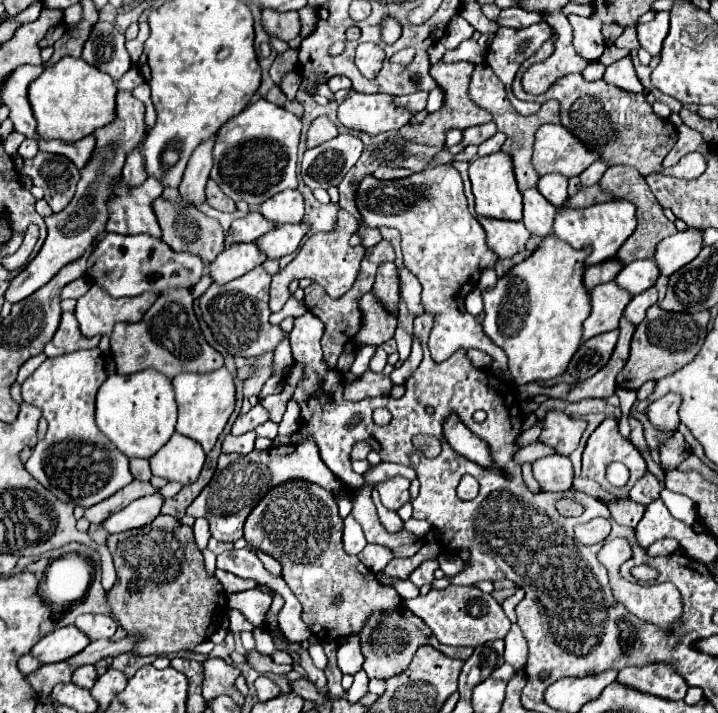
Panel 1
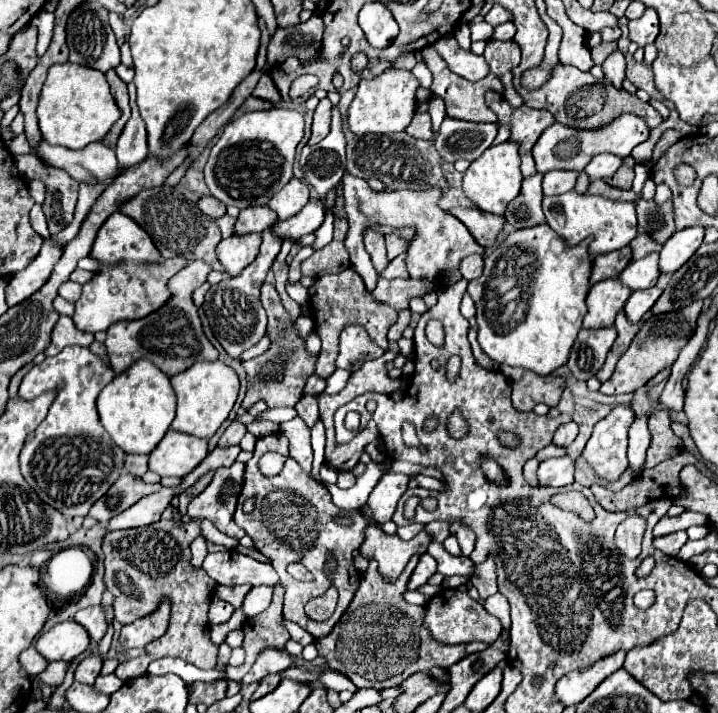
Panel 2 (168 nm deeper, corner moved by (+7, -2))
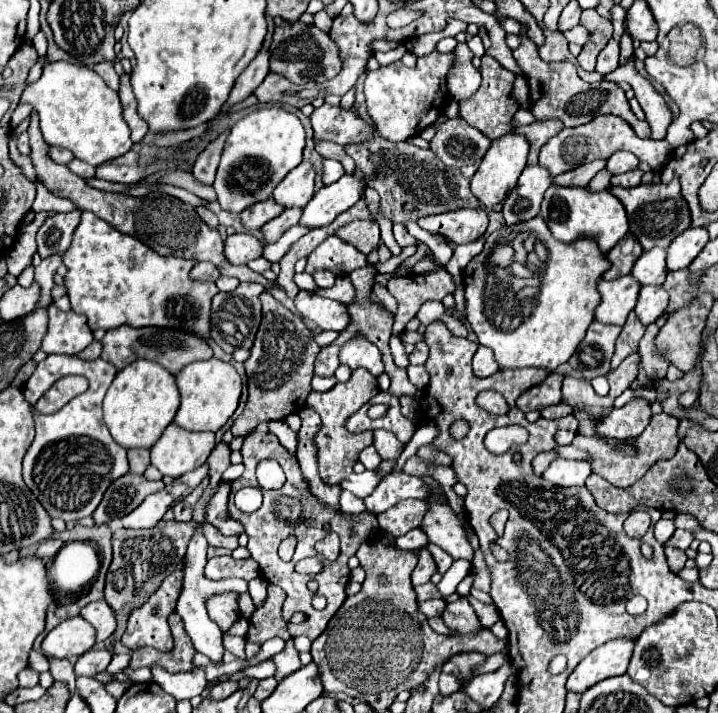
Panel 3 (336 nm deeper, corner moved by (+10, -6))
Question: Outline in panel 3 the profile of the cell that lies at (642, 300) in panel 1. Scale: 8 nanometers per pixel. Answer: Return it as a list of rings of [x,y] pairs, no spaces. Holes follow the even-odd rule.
[[[644,286],[640,290],[638,304],[636,304],[634,312],[640,318],[640,322],[644,326],[648,326],[648,324],[656,322],[656,318],[666,312],[668,300],[670,300],[670,296],[662,286]]]

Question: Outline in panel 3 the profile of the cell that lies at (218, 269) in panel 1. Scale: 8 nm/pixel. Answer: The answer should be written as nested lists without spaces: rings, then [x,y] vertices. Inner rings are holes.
[[[240,232],[240,234],[228,236],[226,246],[224,246],[224,256],[230,264],[246,264],[254,258],[260,258],[262,248],[264,244],[256,236]]]

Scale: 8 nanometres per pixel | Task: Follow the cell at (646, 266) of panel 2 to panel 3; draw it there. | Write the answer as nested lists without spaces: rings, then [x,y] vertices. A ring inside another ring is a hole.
[[[654,248],[650,252],[644,252],[634,268],[632,268],[632,276],[636,280],[640,280],[642,286],[662,286],[666,280],[668,268],[666,268],[666,250],[664,248]]]

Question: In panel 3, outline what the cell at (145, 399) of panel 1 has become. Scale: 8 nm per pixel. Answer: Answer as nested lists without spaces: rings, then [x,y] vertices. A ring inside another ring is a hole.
[[[136,360],[120,370],[104,398],[104,422],[112,438],[124,448],[152,448],[180,406],[174,374],[154,360]]]

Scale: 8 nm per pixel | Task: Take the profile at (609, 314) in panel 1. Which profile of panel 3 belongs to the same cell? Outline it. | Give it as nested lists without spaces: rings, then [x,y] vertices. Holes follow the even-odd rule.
[[[620,276],[616,280],[600,280],[598,292],[602,296],[600,306],[596,308],[596,320],[604,324],[626,322],[626,316],[634,310],[642,284],[634,276]]]

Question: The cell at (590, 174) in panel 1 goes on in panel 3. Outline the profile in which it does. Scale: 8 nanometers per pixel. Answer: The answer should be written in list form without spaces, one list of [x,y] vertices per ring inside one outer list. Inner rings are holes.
[[[616,152],[616,154],[612,154],[610,158],[608,158],[608,170],[612,172],[612,174],[620,174],[620,172],[630,172],[630,170],[634,170],[636,166],[638,166],[638,158],[632,154],[632,152]]]

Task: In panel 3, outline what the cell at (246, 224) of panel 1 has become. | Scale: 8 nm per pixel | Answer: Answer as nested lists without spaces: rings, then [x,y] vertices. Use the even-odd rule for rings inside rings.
[[[268,198],[264,202],[258,202],[258,204],[250,206],[250,208],[246,208],[240,214],[240,218],[242,218],[244,228],[250,230],[250,228],[262,228],[268,220],[280,216],[282,212],[284,212],[284,208],[278,206],[278,202],[274,202],[274,198]]]

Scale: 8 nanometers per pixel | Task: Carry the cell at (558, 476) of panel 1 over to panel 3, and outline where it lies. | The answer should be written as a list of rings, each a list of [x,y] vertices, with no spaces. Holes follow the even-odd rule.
[[[556,458],[546,468],[542,478],[552,484],[558,484],[558,486],[582,486],[590,474],[592,474],[592,470],[590,470],[588,462]]]

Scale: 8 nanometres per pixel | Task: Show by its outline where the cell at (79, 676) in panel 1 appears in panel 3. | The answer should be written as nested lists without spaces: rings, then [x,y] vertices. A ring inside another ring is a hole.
[[[88,650],[76,662],[76,676],[96,676],[106,670],[112,654],[108,650]]]

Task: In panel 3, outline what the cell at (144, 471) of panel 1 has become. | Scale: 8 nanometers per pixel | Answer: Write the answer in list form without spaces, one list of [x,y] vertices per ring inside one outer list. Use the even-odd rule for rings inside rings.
[[[148,448],[128,450],[128,460],[130,460],[130,470],[132,472],[144,474],[144,470],[150,466],[150,450]]]

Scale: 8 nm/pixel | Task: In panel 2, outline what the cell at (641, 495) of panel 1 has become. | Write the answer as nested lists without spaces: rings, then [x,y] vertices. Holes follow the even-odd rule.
[[[637,418],[629,428],[629,468],[633,470],[635,478],[641,478],[643,474],[647,446],[649,446],[647,418]]]

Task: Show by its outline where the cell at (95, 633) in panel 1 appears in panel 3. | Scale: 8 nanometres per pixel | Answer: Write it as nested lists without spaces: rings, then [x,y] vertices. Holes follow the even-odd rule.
[[[104,600],[90,602],[80,610],[82,618],[86,618],[96,628],[96,642],[104,642],[116,630],[116,618],[110,606]]]

